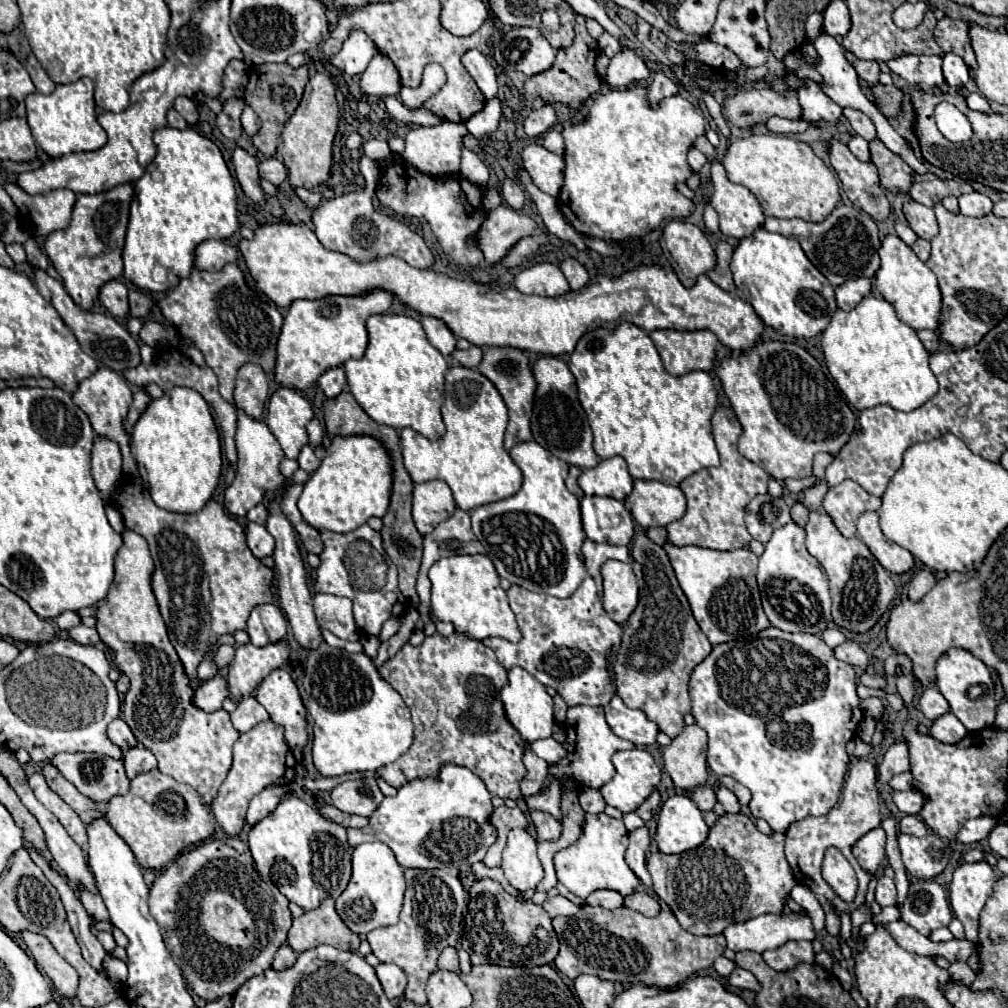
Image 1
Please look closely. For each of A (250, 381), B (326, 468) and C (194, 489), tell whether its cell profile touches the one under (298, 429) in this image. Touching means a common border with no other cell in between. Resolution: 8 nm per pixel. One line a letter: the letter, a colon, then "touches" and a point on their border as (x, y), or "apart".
A: touches (265, 408)
B: apart
C: apart

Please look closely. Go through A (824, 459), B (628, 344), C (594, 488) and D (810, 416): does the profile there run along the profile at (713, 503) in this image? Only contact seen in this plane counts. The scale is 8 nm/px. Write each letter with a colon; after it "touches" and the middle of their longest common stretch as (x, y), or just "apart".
A: apart
B: touches (715, 446)
C: apart
D: touches (737, 443)

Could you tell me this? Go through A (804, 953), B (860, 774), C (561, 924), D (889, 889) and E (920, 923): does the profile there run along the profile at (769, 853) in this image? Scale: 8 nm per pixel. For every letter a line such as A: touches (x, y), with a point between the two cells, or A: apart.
A: apart
B: touches (787, 860)
C: touches (691, 932)
D: apart
E: apart

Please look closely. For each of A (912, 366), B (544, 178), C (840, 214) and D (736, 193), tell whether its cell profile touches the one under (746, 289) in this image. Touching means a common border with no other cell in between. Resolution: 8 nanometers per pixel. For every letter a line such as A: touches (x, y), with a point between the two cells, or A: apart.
A: touches (828, 322)
B: apart
C: touches (808, 258)
D: touches (750, 234)

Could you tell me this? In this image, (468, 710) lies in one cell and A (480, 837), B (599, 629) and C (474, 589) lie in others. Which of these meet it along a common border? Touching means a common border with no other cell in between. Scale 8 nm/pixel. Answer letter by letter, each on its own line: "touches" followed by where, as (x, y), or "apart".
A: touches (455, 764)
B: touches (495, 655)
C: touches (469, 636)

